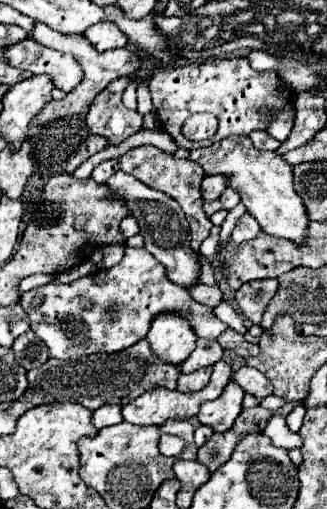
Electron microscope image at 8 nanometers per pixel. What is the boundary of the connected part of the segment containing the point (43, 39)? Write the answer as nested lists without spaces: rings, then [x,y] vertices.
[[[41,23],[35,25],[35,29],[33,29],[33,39],[35,39],[37,43],[49,47],[49,49],[55,49],[55,51],[61,51],[61,53],[69,53],[69,55],[83,67],[85,77],[83,77],[81,85],[77,85],[77,89],[75,89],[73,93],[69,93],[63,101],[49,101],[49,103],[37,113],[37,117],[33,119],[33,123],[31,123],[29,129],[27,129],[27,139],[33,137],[35,131],[37,131],[37,127],[45,125],[47,121],[63,119],[63,117],[77,115],[77,113],[83,113],[83,115],[85,115],[85,113],[89,111],[89,105],[93,103],[93,99],[95,99],[111,81],[115,81],[115,79],[119,79],[119,77],[135,79],[135,77],[137,77],[137,71],[141,69],[141,59],[139,59],[139,55],[137,55],[135,51],[127,49],[127,47],[111,49],[111,51],[105,51],[105,53],[97,53],[97,51],[89,45],[89,41],[85,41],[83,35],[81,35],[81,37],[65,37],[63,33],[57,33],[57,31],[53,31],[53,29],[49,29],[47,25],[41,25]]]

